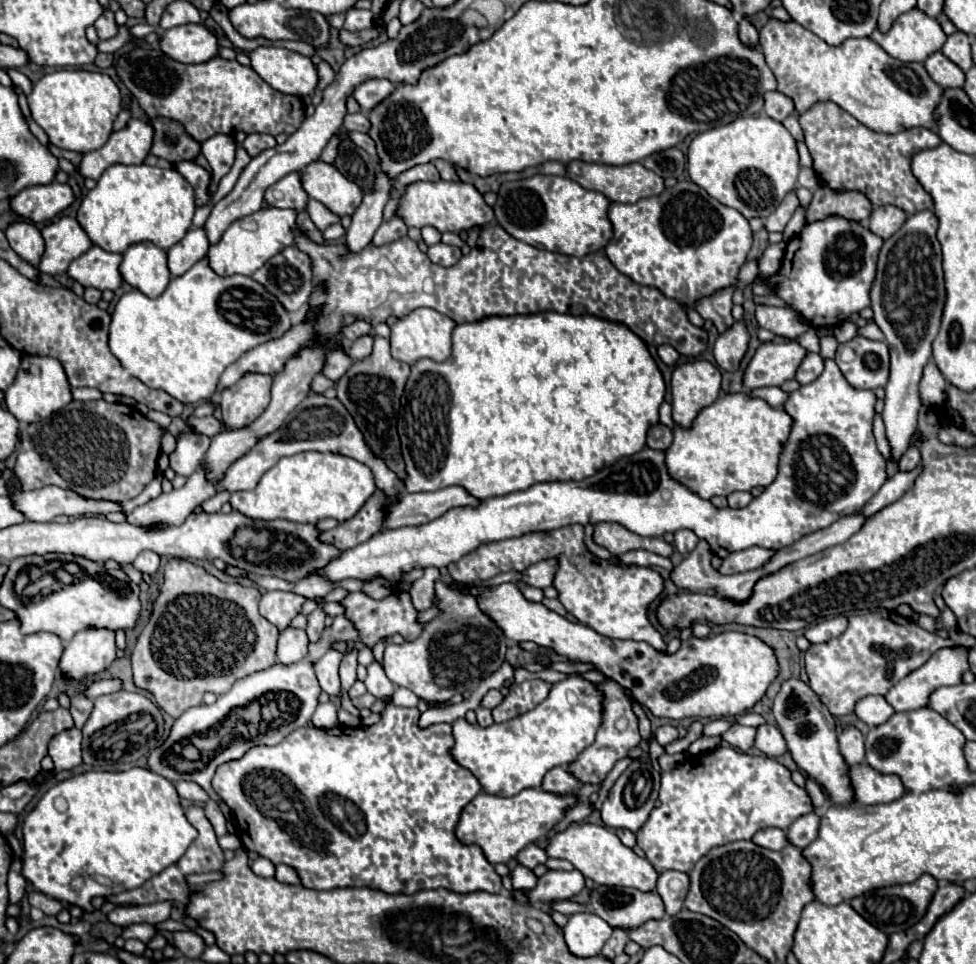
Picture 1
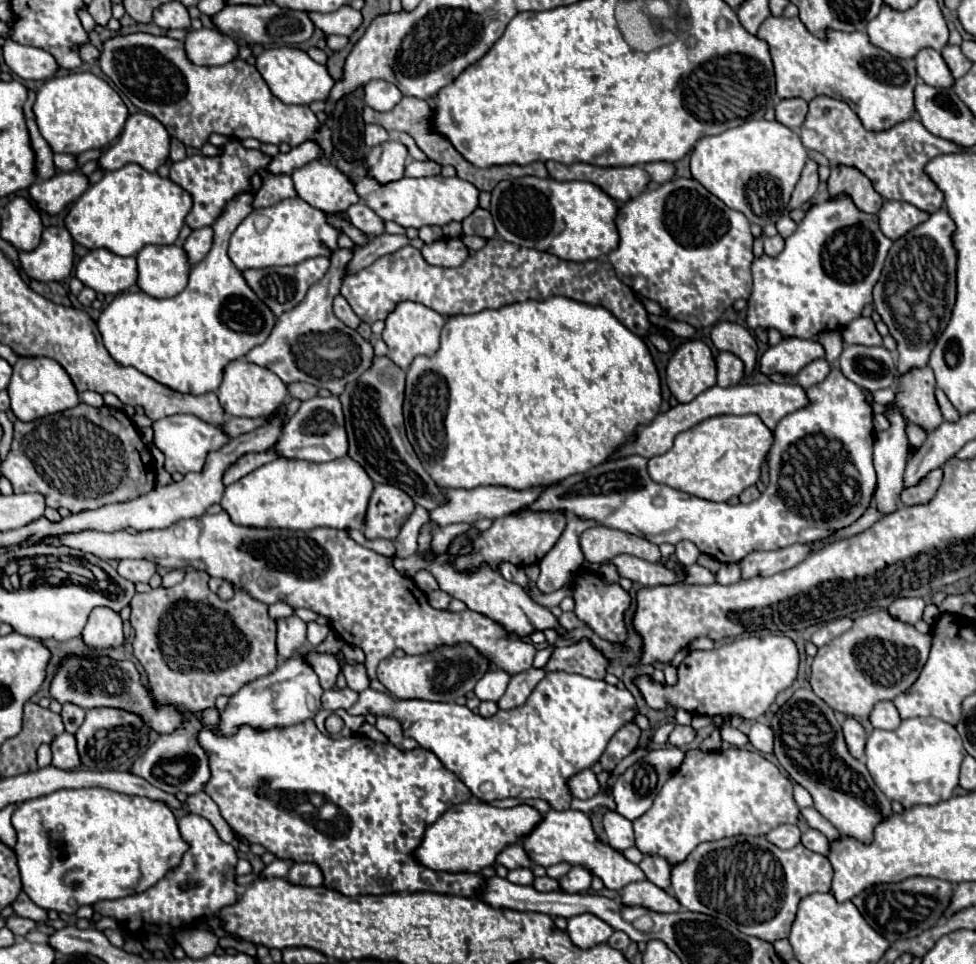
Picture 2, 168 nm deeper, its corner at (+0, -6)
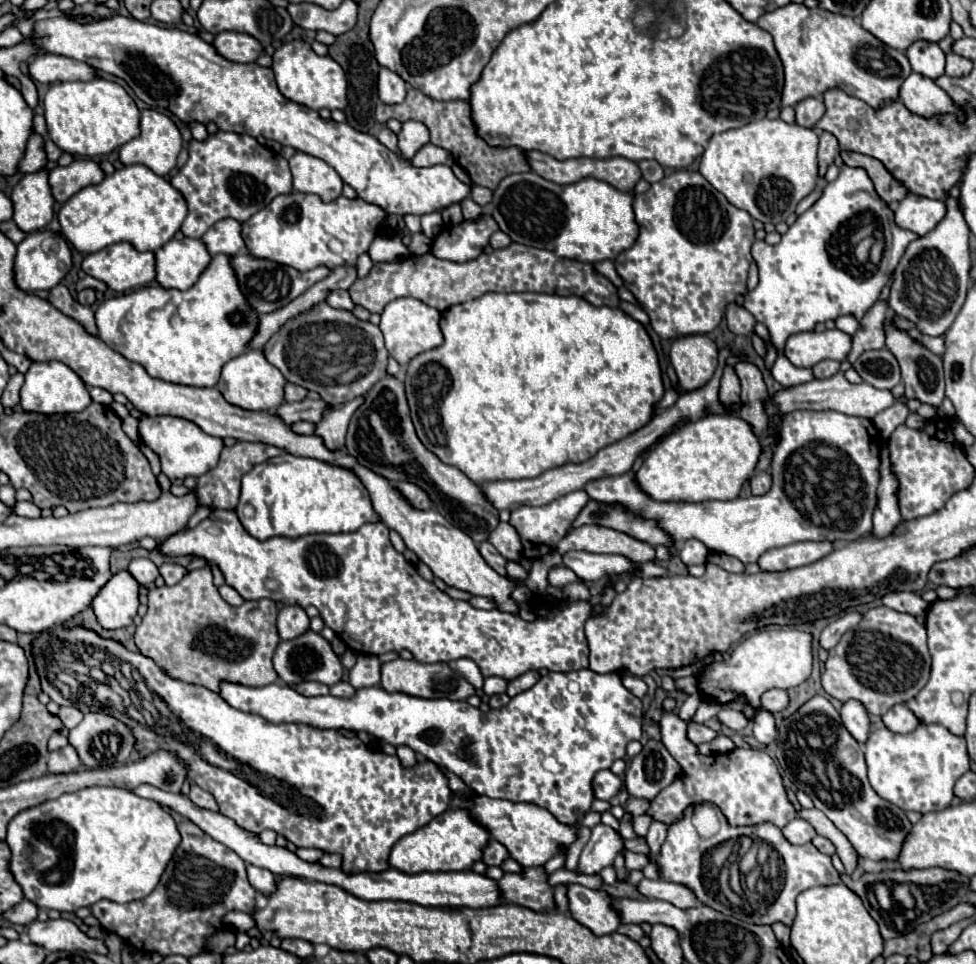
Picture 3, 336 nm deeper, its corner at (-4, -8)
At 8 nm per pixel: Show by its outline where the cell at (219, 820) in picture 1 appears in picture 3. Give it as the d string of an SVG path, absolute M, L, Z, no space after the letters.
M191 783L191 791L189 791L189 799L191 799L191 801L193 801L195 805L203 807L203 809L209 809L209 811L217 811L217 803L215 803L215 797L213 797L211 793L203 791L201 787L197 787L195 783Z

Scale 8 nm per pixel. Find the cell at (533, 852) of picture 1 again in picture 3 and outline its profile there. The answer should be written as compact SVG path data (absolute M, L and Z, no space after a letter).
M491 839L491 841L483 847L483 857L481 857L481 861L483 861L485 865L501 865L507 857L509 857L507 849L505 849L501 843L497 843L495 839Z

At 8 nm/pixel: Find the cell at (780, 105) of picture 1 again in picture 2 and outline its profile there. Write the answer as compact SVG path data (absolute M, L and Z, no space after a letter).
M781 99L775 105L775 119L789 129L799 129L807 115L807 101L803 99Z

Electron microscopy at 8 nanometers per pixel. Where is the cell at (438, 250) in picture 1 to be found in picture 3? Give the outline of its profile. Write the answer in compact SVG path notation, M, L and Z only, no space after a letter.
M485 213L477 219L463 219L459 225L445 225L435 237L431 253L455 263L477 259L497 229L495 219Z

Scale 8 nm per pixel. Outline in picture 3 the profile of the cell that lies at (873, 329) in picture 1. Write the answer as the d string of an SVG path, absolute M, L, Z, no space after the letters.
M903 321L901 327L903 327L903 329L909 329L911 335L913 335L917 341L921 341L927 349L931 349L933 353L937 353L937 355L943 355L943 353L945 353L945 335L939 335L939 337L923 335L923 333L919 333L917 327L915 327L913 323L909 323L909 321Z

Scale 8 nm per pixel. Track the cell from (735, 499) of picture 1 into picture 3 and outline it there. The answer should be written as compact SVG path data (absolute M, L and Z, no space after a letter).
M759 471L753 475L751 479L751 489L753 489L753 495L761 495L761 493L767 493L771 487L771 475L767 471Z

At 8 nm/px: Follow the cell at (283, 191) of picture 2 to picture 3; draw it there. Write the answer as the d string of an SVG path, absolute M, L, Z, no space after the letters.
M217 131L207 135L205 141L191 139L187 143L187 151L189 159L185 167L171 179L171 185L187 201L189 211L181 225L181 231L187 237L201 239L211 225L225 217L233 217L243 223L269 205L273 197L293 191L289 163L251 135Z

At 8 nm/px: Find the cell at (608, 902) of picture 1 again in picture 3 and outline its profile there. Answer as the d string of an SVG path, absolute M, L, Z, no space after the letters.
M643 879L639 883L639 891L649 899L663 899L663 901L669 901L669 903L681 907L681 909L699 905L697 895L681 883L671 883L671 881L663 881L663 879L659 879L659 881Z

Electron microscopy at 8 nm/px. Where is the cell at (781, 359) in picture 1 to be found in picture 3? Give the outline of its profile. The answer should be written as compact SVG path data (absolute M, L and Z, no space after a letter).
M825 329L821 333L817 333L817 331L803 331L803 333L795 333L795 335L791 335L787 339L785 355L795 367L813 367L821 359L843 361L849 355L849 351L851 351L851 341L853 341L851 335L847 335L847 333L839 331L839 329Z

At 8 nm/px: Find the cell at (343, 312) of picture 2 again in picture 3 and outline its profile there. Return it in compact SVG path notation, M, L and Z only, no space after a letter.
M337 289L337 291L331 291L329 295L327 295L327 299L325 299L331 307L335 307L335 309L353 309L355 307L355 303L351 301L351 297L349 297L349 293L347 291L343 291L343 289Z

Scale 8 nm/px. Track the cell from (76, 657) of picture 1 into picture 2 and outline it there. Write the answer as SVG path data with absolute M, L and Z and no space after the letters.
M95 607L83 629L83 643L93 651L119 647L123 643L123 621L107 607Z

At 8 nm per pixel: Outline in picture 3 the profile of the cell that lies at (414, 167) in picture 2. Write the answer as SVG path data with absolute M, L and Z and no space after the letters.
M425 143L425 145L413 155L411 163L417 165L417 167L431 167L431 165L439 165L439 163L451 167L455 161L453 161L453 155L451 155L449 151L445 151L443 147L437 147L437 145L433 145L433 143Z

